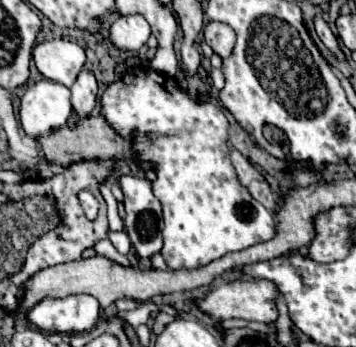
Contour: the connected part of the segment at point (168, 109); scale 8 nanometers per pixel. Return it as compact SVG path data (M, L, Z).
M134 68L128 70L124 76L116 78L104 90L100 100L100 114L116 130L116 134L124 138L132 136L132 152L136 154L134 164L138 168L142 162L154 166L156 180L152 182L152 186L156 198L162 202L164 208L162 258L166 260L170 270L194 270L222 258L226 252L244 250L272 238L272 228L274 228L272 212L266 210L258 200L254 200L250 192L238 182L238 176L230 162L228 120L218 106L210 102L198 104L190 100L190 96L178 86L176 78L172 76L154 72L150 68Z

